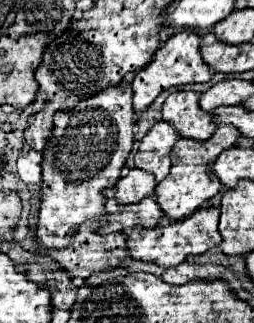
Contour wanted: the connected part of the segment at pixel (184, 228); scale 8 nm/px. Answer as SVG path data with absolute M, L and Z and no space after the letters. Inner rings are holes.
M215 206L201 208L193 216L179 220L179 222L171 222L167 226L133 228L127 236L127 248L129 248L131 258L135 258L135 260L149 260L149 262L155 262L159 266L171 268L171 266L181 264L183 258L187 258L191 254L197 256L197 254L203 254L209 248L217 246L221 242L217 222L219 222L219 208L215 208Z

